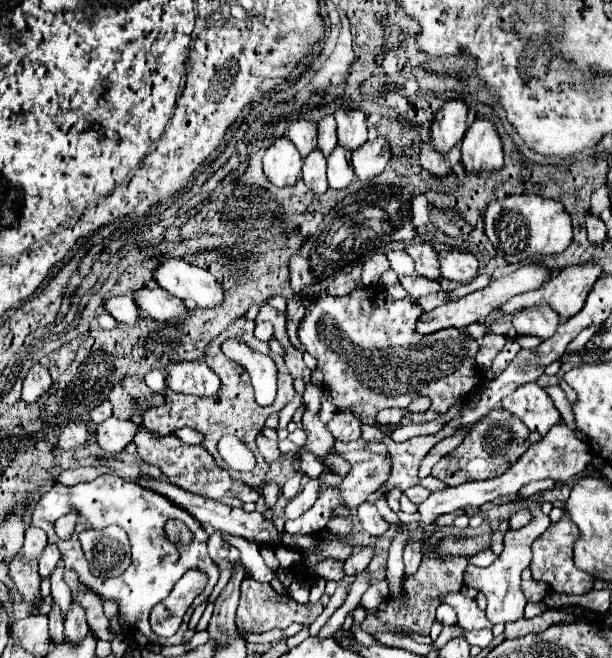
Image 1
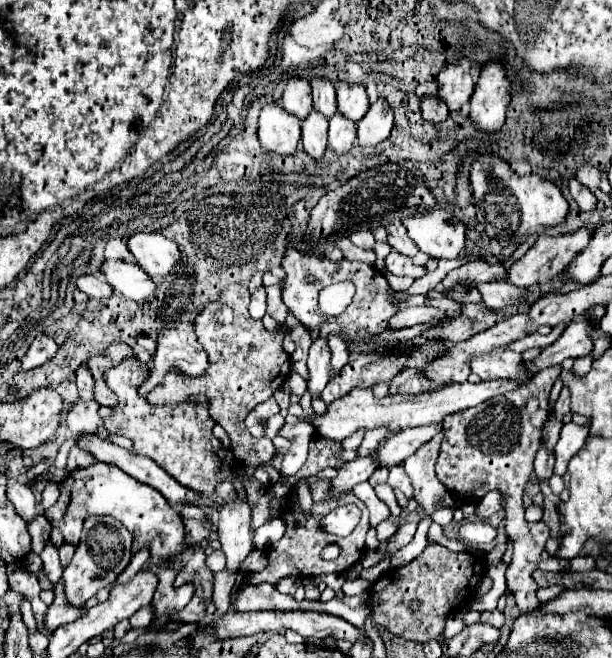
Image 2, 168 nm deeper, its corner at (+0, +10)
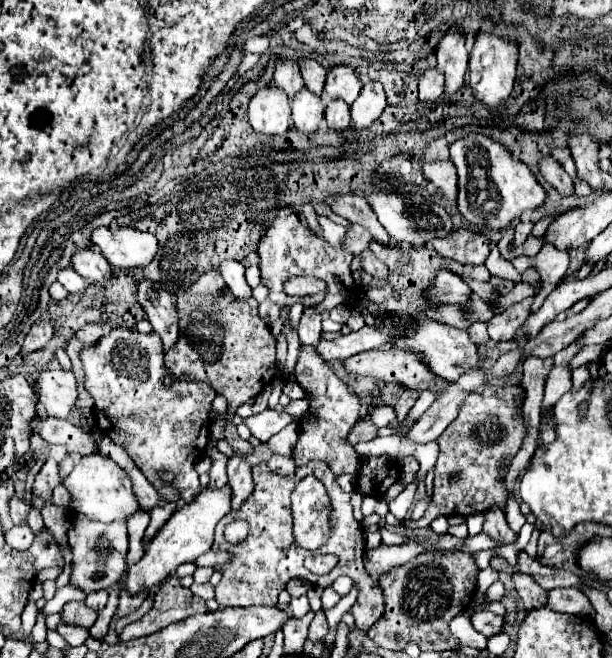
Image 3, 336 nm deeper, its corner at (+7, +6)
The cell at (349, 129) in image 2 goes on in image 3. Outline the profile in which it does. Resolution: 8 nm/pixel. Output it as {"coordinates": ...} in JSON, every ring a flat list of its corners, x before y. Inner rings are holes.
{"coordinates":[[331,100,325,108,325,120,329,130,345,130,351,126,351,116,349,116,349,104,341,100]]}

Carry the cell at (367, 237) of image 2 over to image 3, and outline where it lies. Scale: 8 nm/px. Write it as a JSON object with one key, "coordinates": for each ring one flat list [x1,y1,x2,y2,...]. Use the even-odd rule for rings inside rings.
{"coordinates":[[317,216,317,222,321,226,321,234,325,236,325,240,329,240,331,244,341,244,345,240,345,228,331,222,327,216]]}

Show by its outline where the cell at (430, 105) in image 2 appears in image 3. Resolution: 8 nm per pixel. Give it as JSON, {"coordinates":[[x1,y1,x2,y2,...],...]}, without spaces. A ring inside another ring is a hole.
{"coordinates":[[433,66,427,68,423,72,423,76,419,78,419,100,421,102,429,102,429,100,437,100,443,94,443,78,441,72]]}

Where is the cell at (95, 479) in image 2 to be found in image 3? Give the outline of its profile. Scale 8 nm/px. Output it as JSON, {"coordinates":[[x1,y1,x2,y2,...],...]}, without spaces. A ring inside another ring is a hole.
{"coordinates":[[89,454,81,456,81,460,75,464,73,472,63,480,67,490,73,496,73,512,87,514,89,518,111,522,111,520,127,520,133,512,141,510,133,492,131,492,131,480,125,476,125,472,111,462,109,458,103,458,101,454]]}

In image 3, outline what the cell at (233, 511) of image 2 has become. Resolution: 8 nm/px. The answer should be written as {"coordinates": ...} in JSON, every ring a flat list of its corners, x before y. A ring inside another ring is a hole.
{"coordinates":[[233,454,227,462,227,476,229,486,233,490,233,502,231,508,237,510,245,498,253,492,253,478,251,478,251,466,243,454]]}

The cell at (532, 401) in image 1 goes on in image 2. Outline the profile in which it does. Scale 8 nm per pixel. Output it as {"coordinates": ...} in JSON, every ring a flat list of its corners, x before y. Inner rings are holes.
{"coordinates":[[506,348,492,350,476,360,472,360,472,372,478,374,482,380,494,380,494,378,504,378,504,380,514,380,520,386,526,386,532,382,532,374,528,372,524,360,520,354,514,354]]}

